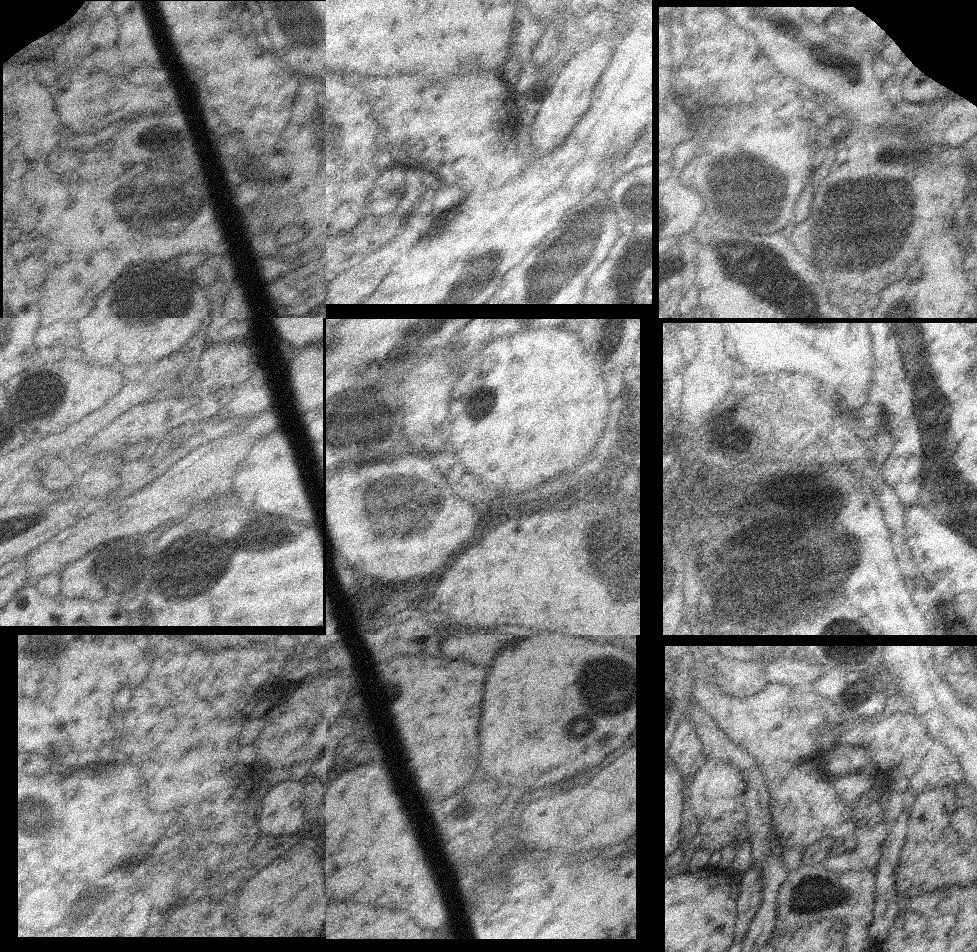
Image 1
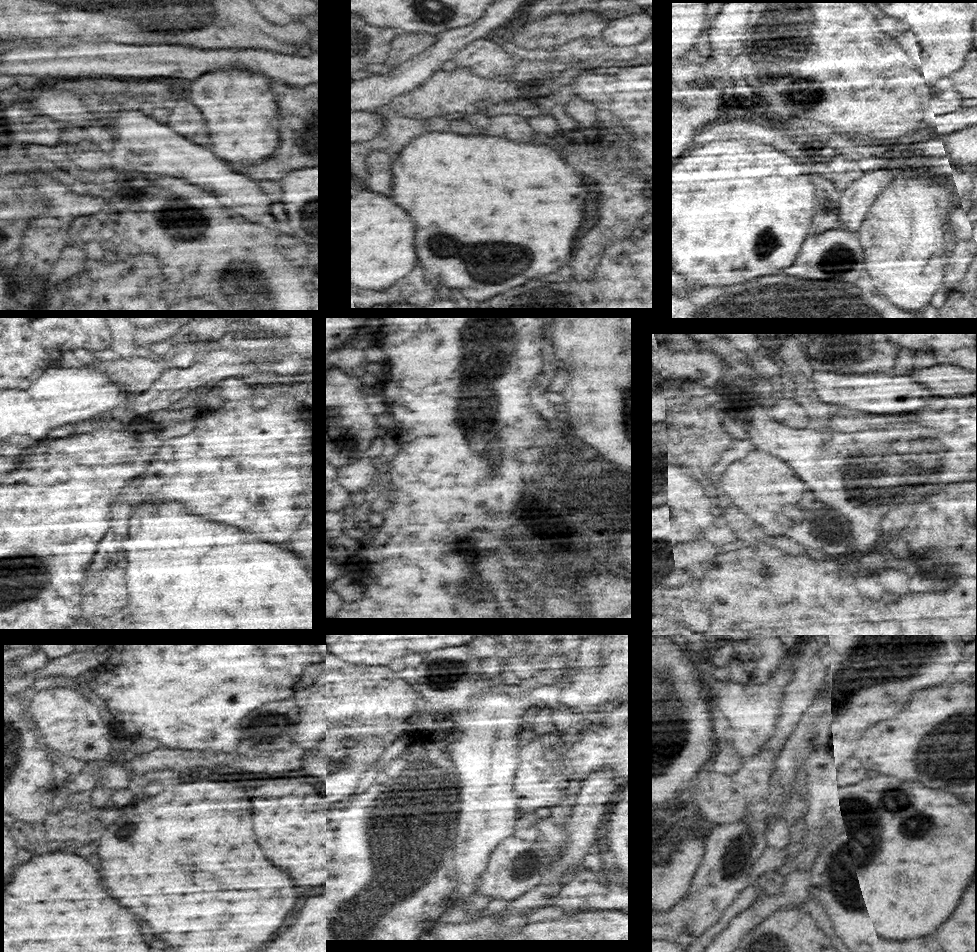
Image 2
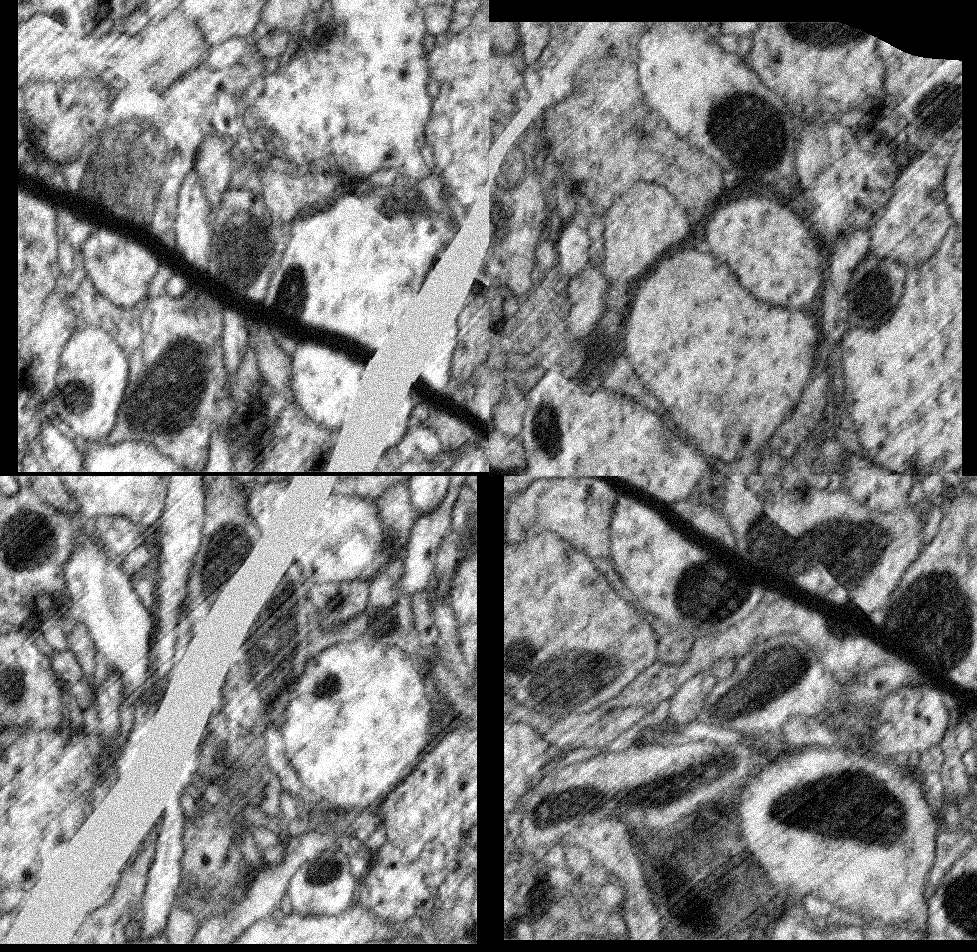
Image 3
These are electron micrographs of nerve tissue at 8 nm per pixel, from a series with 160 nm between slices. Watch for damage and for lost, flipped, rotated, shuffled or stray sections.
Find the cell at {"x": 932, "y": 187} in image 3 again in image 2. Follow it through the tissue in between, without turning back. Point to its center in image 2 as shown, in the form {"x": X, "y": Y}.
{"x": 325, "y": 695}

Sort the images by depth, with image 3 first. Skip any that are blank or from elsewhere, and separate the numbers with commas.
3, 2, 1

